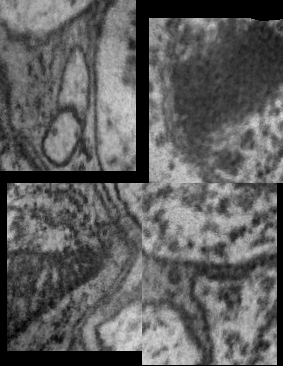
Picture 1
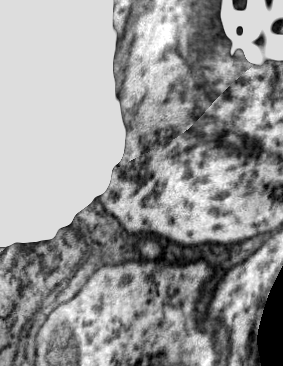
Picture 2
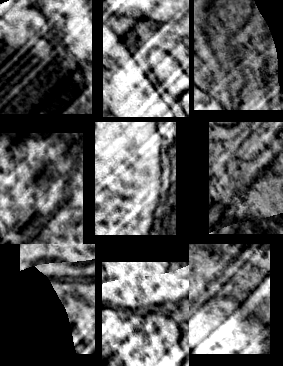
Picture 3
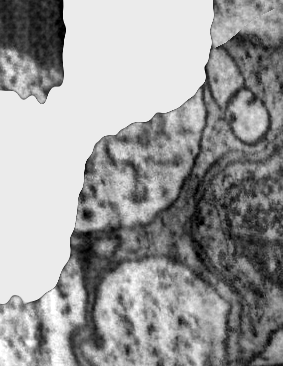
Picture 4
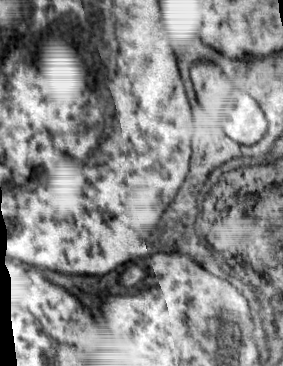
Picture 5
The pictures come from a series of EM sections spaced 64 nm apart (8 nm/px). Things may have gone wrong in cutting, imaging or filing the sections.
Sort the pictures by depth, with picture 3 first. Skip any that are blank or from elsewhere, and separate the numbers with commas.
3, 1, 4, 5, 2

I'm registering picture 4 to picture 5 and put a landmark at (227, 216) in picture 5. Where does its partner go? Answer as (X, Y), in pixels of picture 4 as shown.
(225, 218)

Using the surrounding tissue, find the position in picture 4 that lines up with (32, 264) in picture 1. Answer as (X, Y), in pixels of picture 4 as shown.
(282, 248)

